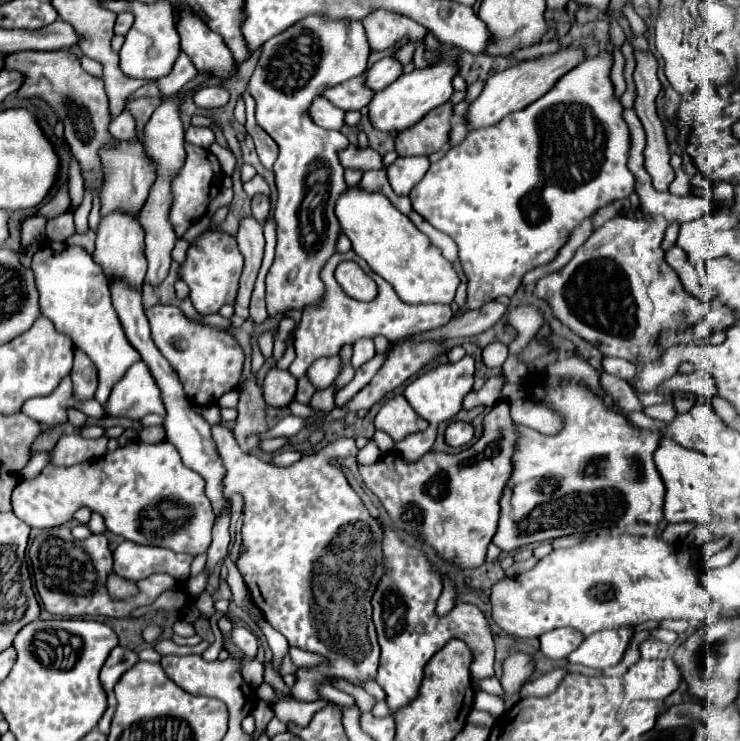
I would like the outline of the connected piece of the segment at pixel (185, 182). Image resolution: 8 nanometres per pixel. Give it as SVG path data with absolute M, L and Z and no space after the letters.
M185 142L185 164L183 168L173 176L171 180L171 194L173 194L173 202L171 202L171 210L169 210L169 222L175 228L175 234L181 238L185 234L185 230L199 222L205 216L207 204L219 194L221 190L221 182L223 182L223 170L219 168L219 162L215 160L215 156L211 156L211 152Z

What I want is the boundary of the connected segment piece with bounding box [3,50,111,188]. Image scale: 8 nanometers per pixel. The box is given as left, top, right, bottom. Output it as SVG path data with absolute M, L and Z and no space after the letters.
M53 50L53 52L13 52L5 56L5 70L15 70L23 76L23 84L15 92L17 98L39 98L47 102L57 120L65 126L65 140L79 160L85 182L93 182L95 188L101 184L101 164L97 150L111 140L107 116L107 96L103 88L103 80L87 74L79 58L71 50Z

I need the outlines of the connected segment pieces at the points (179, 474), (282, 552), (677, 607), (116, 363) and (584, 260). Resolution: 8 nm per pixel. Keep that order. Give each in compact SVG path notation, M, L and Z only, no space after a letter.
M131 442L125 448L117 448L101 458L75 464L71 468L49 468L45 466L39 476L33 480L21 480L11 496L13 512L27 522L31 528L55 528L73 520L73 512L81 506L89 506L99 512L105 520L107 530L123 536L125 540L145 544L145 546L163 546L173 552L185 552L193 558L205 554L211 546L211 530L215 522L215 512L211 500L205 496L205 480L195 470L187 468L181 462L177 448L169 442L143 444Z
M211 424L211 436L217 444L217 452L225 463L223 493L228 499L234 493L243 494L243 552L237 560L237 570L249 590L253 604L263 612L265 620L279 630L289 646L315 652L329 658L329 666L299 668L297 684L291 688L295 700L313 702L317 700L315 684L327 682L329 676L345 678L353 684L373 680L379 664L377 632L371 618L371 598L385 572L383 562L383 526L369 514L361 498L347 484L341 468L333 464L337 456L357 454L353 438L337 438L315 454L303 456L291 466L275 466L261 462L257 456L245 453L237 446L233 430L223 424Z
M594 530L585 534L580 534L579 543L571 548L559 548L559 550L553 550L549 556L541 558L535 568L531 568L529 572L523 572L523 574L517 574L513 578L503 578L499 580L493 590L491 590L491 604L493 604L493 622L505 630L507 634L511 636L517 636L517 638L537 638L549 630L555 630L555 628L561 628L561 626L571 626L579 632L583 632L585 636L593 634L593 632L599 632L599 630L605 630L605 628L621 628L621 626L637 626L637 624L645 624L645 622L661 622L665 618L673 618L673 620L689 620L689 622L705 622L707 620L707 614L709 610L713 608L715 600L711 598L711 594L701 586L699 582L699 576L697 572L693 570L691 550L683 543L679 545L667 544L663 538L649 538L649 536L637 536L637 534L617 534L609 536L607 531L602 533L601 530Z
M48 241L41 252L41 258L33 258L31 270L35 274L35 284L39 290L39 308L45 318L49 318L55 328L69 336L75 348L83 350L99 370L99 388L95 400L105 406L113 384L127 372L127 368L139 360L139 352L129 344L121 322L111 306L109 282L103 268L93 260L93 256L75 244Z
M623 108L623 120L629 128L629 170L635 176L635 192L643 218L617 216L607 220L597 232L583 242L575 256L559 270L537 282L535 296L553 294L553 282L561 286L561 322L577 336L597 346L601 352L623 352L625 360L647 364L663 356L659 346L661 332L681 332L695 326L703 316L703 304L683 290L679 276L665 262L661 240L669 224L691 222L711 210L701 196L675 196L671 192L655 192L651 178L643 168L645 130L633 108Z

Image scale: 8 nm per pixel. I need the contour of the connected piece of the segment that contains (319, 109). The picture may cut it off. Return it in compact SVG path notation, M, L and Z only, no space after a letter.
M319 98L315 104L311 104L311 118L321 128L341 130L345 124L345 110L333 106L327 98Z

